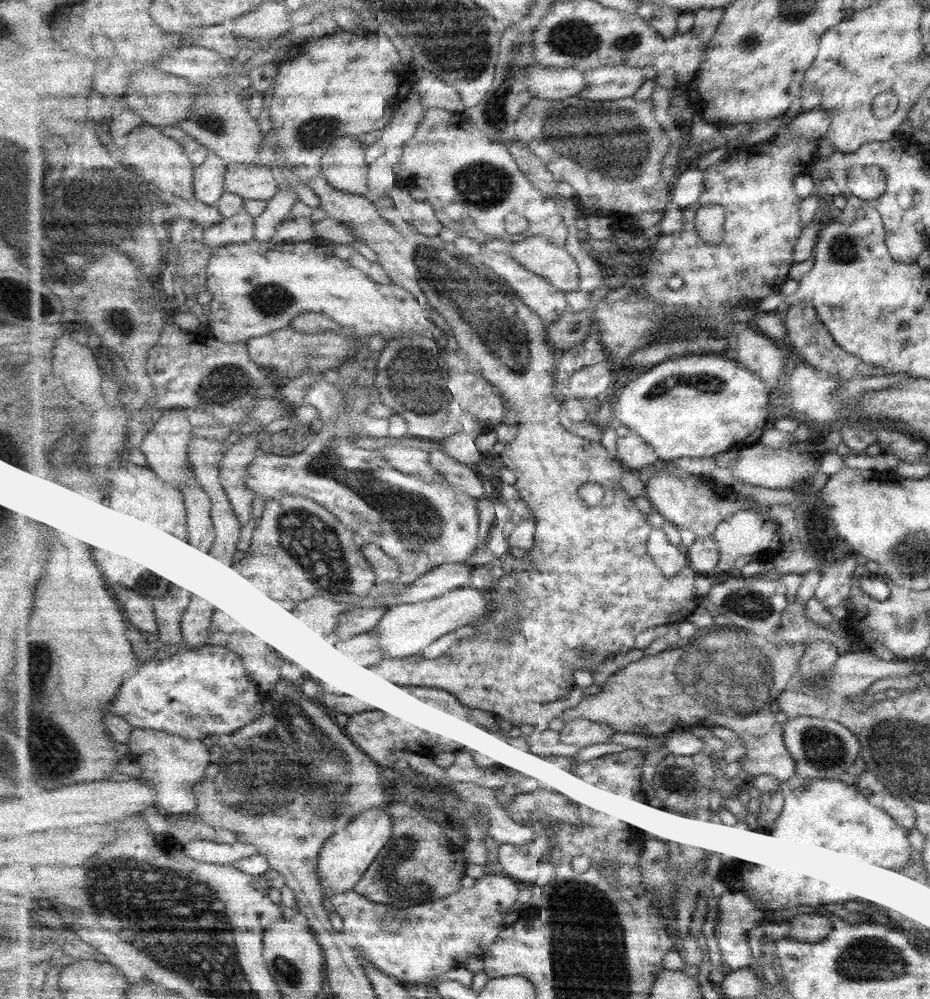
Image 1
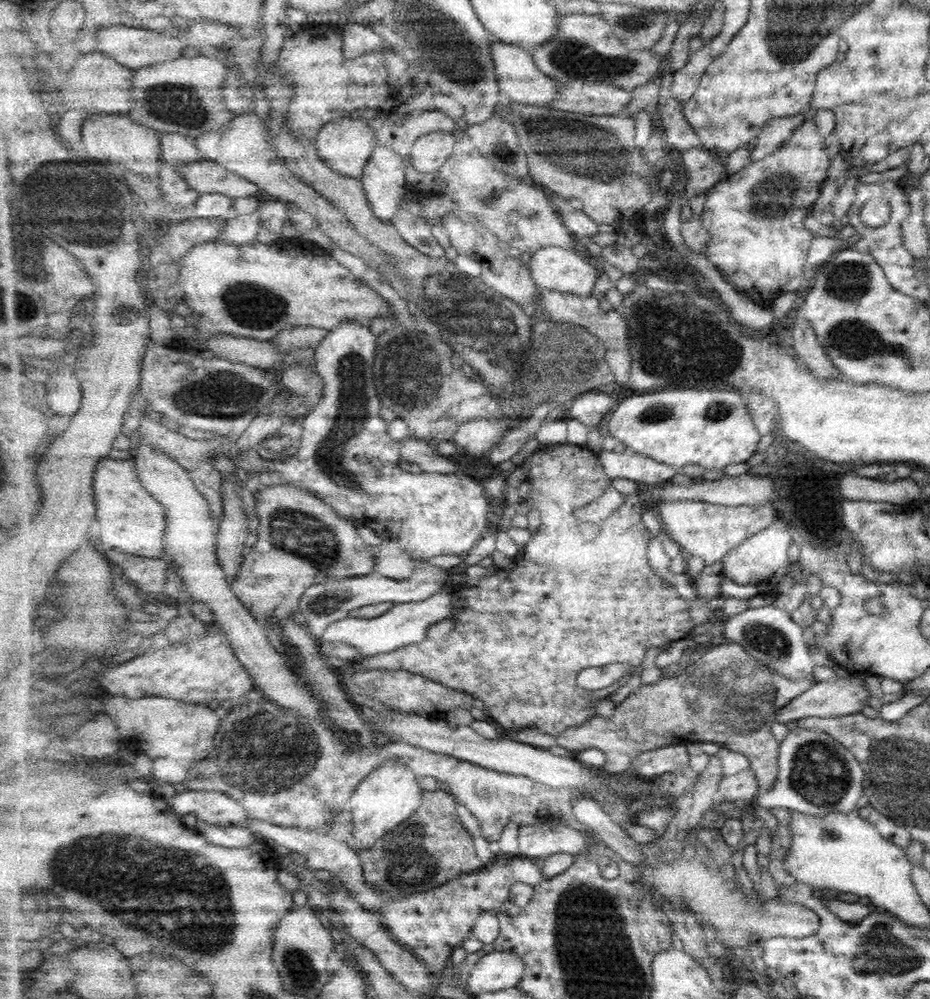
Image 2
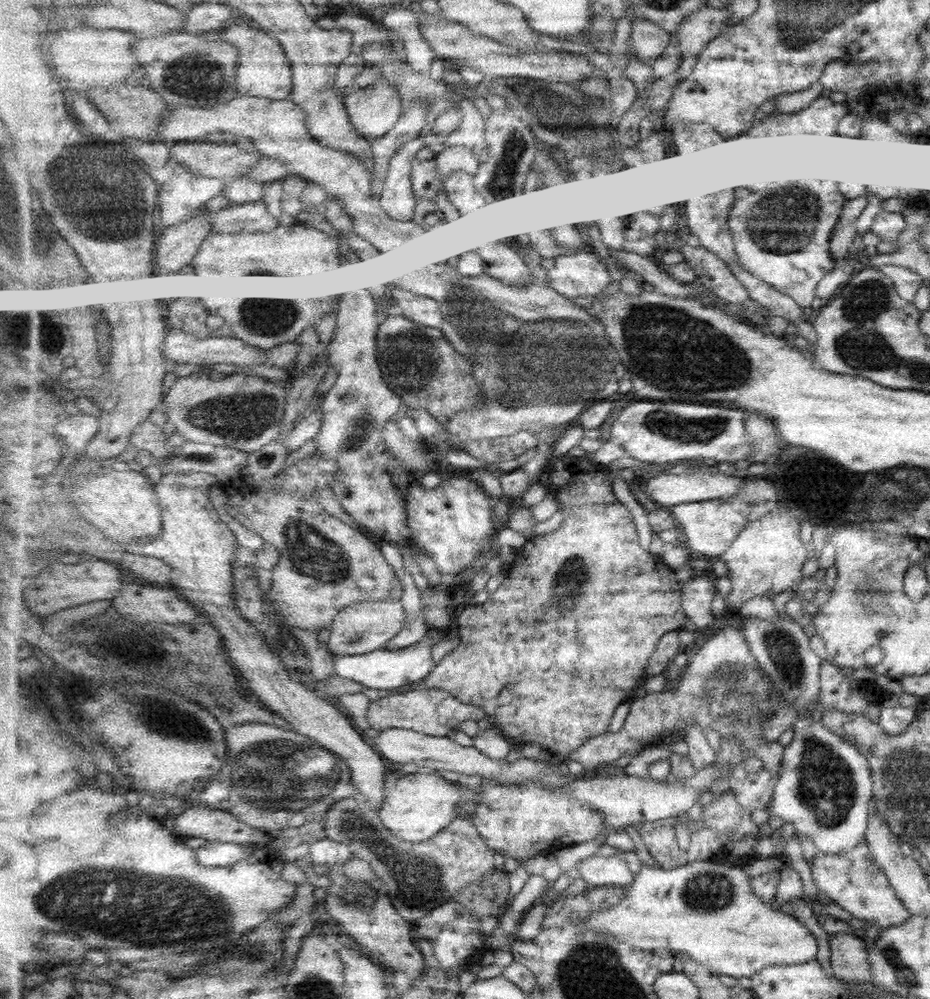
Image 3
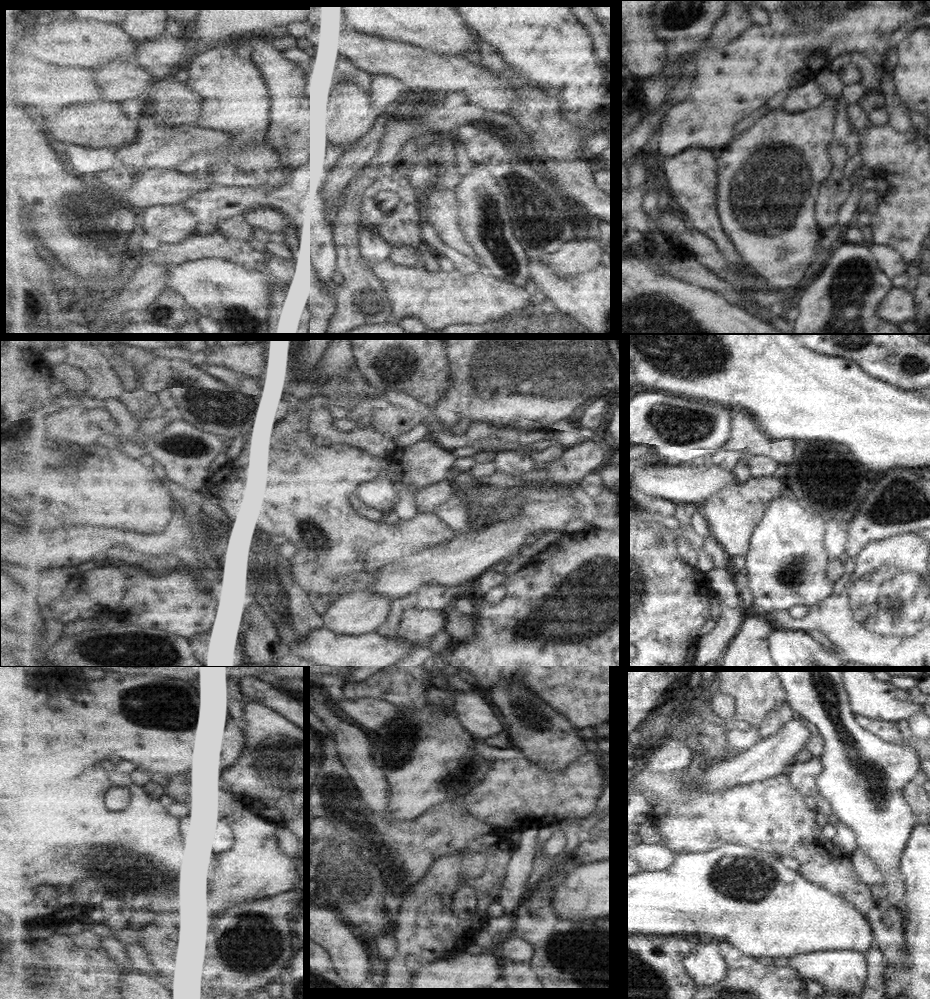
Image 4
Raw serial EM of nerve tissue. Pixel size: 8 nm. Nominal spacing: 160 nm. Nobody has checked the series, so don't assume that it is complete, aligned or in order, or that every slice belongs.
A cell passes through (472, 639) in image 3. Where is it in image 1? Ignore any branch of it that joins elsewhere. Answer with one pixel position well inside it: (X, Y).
(592, 587)

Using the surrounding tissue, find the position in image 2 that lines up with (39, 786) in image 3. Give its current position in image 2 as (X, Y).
(46, 769)

